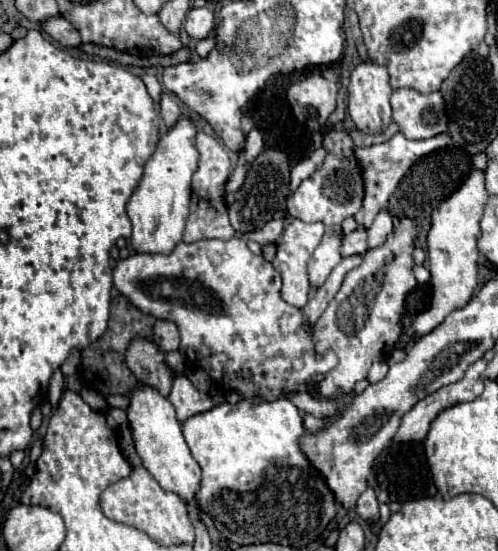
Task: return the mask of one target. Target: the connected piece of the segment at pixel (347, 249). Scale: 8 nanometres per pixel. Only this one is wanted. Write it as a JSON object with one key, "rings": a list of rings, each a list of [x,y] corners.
{"rings":[[[362,229],[362,231],[352,231],[352,233],[346,235],[344,241],[342,241],[342,255],[344,255],[344,257],[364,253],[366,249],[368,249],[368,231],[366,231],[366,229]]]}

